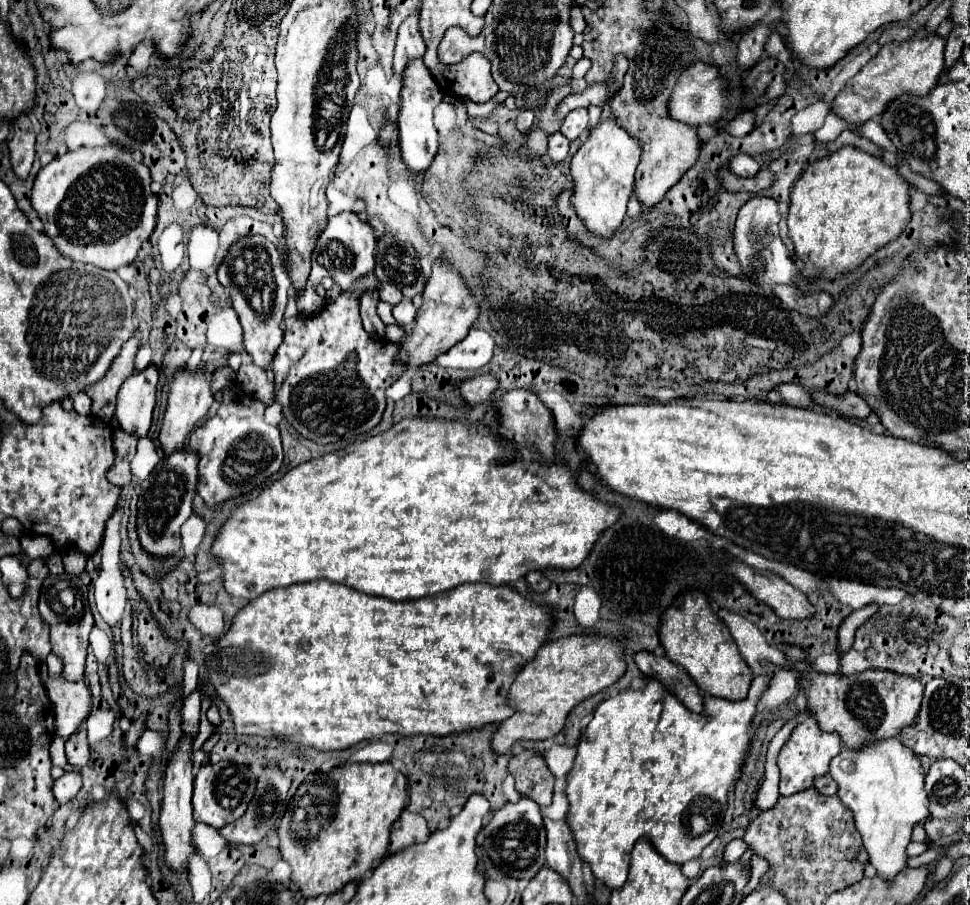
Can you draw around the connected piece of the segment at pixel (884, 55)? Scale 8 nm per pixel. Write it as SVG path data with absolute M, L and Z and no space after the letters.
M918 31L914 39L904 41L902 45L884 45L876 57L846 81L844 89L852 95L836 95L832 101L832 113L850 125L862 125L868 119L882 115L886 107L904 93L918 97L928 95L928 91L938 85L944 69L944 43L946 41L938 35L924 35Z

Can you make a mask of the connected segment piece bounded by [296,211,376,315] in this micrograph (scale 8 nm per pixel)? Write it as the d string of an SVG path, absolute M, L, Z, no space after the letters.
M340 213L328 219L328 227L322 231L316 249L312 253L312 271L308 277L308 285L306 289L296 297L296 305L298 311L302 315L314 315L322 309L322 299L314 293L314 285L320 283L324 277L332 277L336 285L340 285L342 289L348 289L356 279L364 277L366 273L374 271L374 247L376 247L376 239L374 239L374 231L370 225L362 223L354 213Z

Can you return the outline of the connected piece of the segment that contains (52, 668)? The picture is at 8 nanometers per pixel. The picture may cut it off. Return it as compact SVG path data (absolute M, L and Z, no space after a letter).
M50 653L46 657L46 663L48 663L48 675L50 677L58 677L62 673L62 669L64 669L64 663L62 663L62 659L56 653Z

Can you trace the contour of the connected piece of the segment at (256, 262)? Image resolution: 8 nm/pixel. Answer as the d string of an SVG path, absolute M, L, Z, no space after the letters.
M262 235L240 237L230 245L224 261L218 267L218 281L228 289L234 303L234 311L240 317L246 353L256 365L266 367L268 363L272 363L282 343L280 321L288 303L290 289L290 279L284 269L282 253Z

